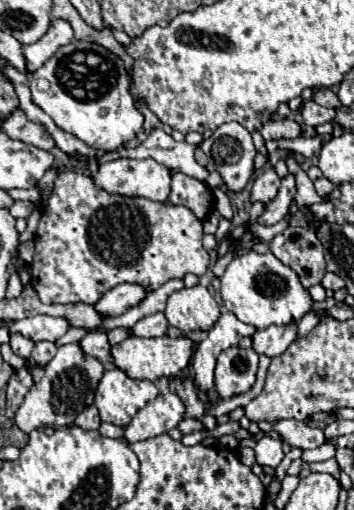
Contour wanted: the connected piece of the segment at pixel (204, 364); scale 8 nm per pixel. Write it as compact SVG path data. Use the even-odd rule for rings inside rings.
M221 313L217 325L209 329L209 335L199 343L191 361L191 369L195 373L193 381L199 391L213 387L213 371L219 353L231 345L237 345L243 337L251 337L255 331L257 329L253 329L253 325L239 321L233 313Z

